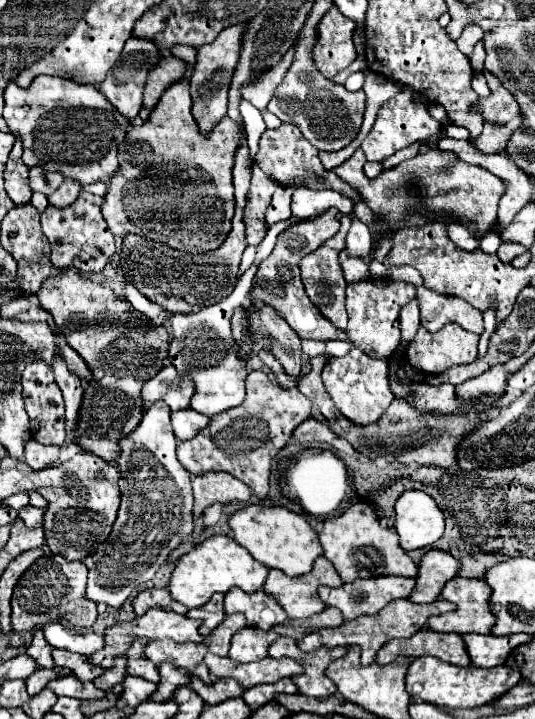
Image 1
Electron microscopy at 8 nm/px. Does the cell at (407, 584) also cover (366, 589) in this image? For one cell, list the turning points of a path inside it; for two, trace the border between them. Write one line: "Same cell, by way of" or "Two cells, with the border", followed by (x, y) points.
Same cell, by way of (408, 588)

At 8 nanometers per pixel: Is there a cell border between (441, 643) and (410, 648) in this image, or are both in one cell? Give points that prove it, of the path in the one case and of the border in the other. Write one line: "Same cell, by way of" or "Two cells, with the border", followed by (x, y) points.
Same cell, by way of (427, 635)

